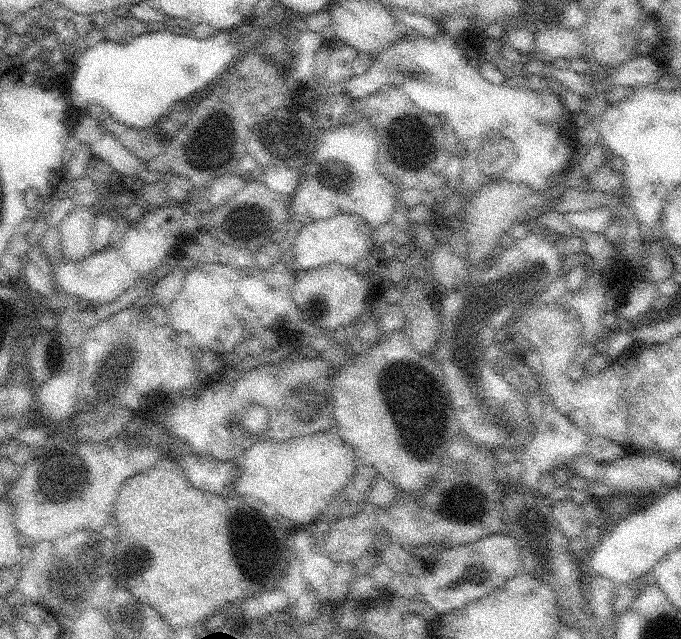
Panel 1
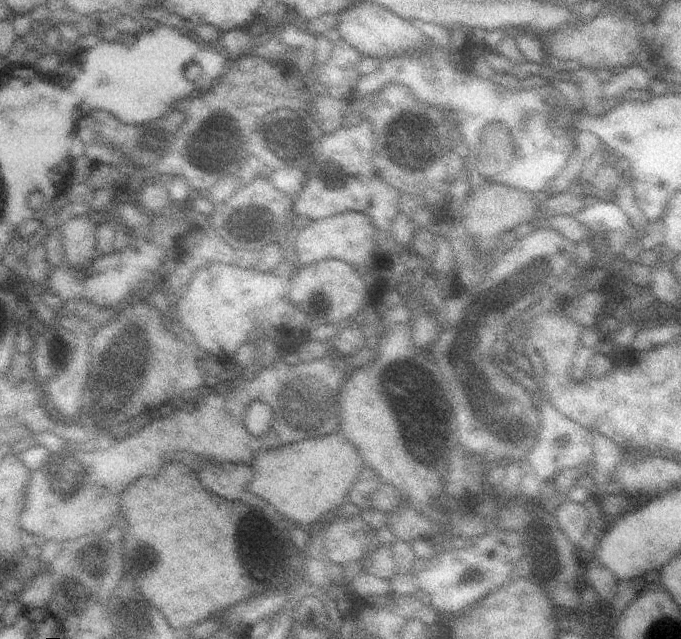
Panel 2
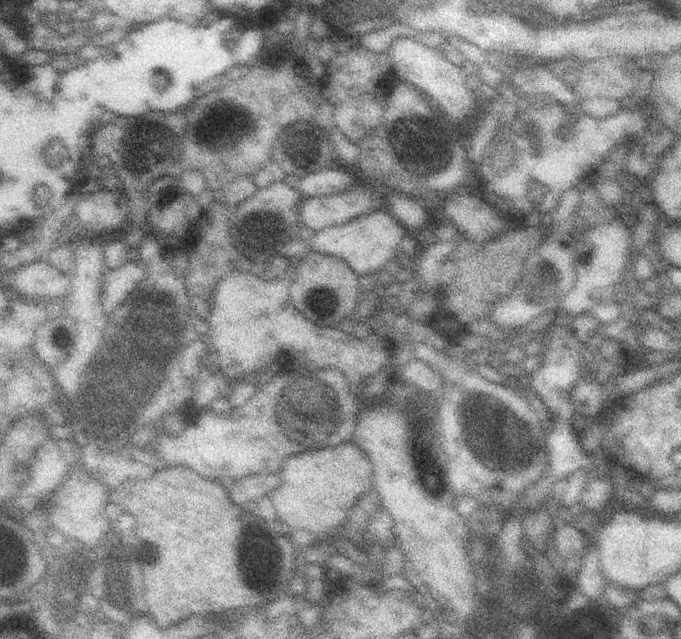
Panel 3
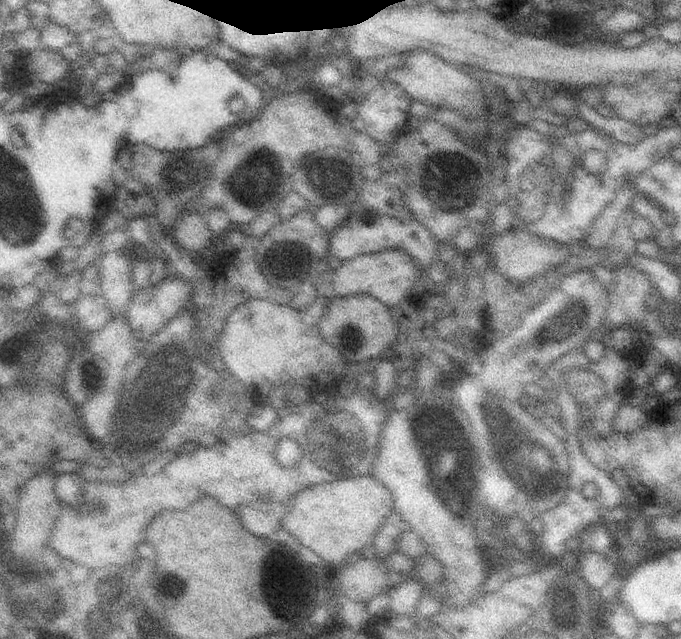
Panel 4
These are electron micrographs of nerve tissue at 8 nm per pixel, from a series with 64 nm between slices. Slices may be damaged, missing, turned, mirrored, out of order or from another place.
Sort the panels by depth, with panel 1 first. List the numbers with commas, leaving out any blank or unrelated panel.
1, 2, 4, 3

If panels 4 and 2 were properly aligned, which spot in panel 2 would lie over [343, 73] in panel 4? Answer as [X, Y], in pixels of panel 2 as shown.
[301, 35]

